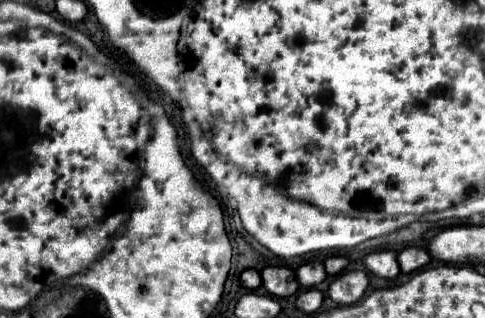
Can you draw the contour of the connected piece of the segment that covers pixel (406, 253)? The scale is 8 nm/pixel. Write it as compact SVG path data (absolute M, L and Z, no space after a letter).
M406 248L398 254L398 264L404 274L420 270L430 262L430 254L424 248Z

